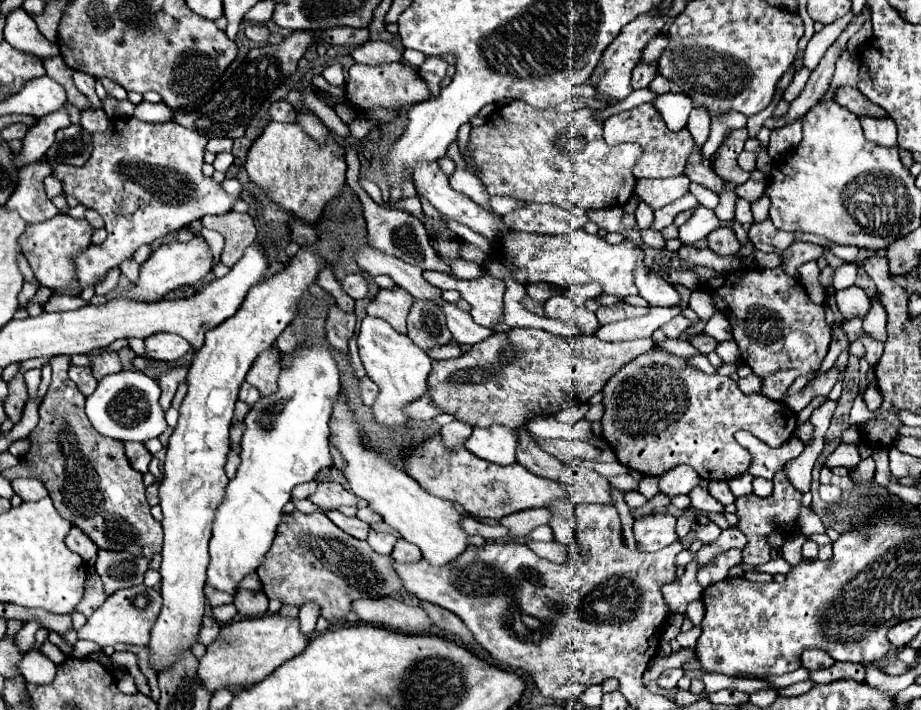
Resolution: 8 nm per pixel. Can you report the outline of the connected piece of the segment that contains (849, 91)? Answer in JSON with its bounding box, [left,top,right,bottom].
[834,86,886,118]

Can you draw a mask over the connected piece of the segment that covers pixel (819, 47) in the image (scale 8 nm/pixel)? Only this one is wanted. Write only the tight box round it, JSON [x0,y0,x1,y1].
[804,12,852,70]

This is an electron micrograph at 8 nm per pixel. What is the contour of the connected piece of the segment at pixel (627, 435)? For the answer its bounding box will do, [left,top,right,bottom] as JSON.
[602,348,796,480]

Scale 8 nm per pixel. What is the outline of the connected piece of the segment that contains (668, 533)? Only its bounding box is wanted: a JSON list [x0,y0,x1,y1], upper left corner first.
[632,512,676,552]

